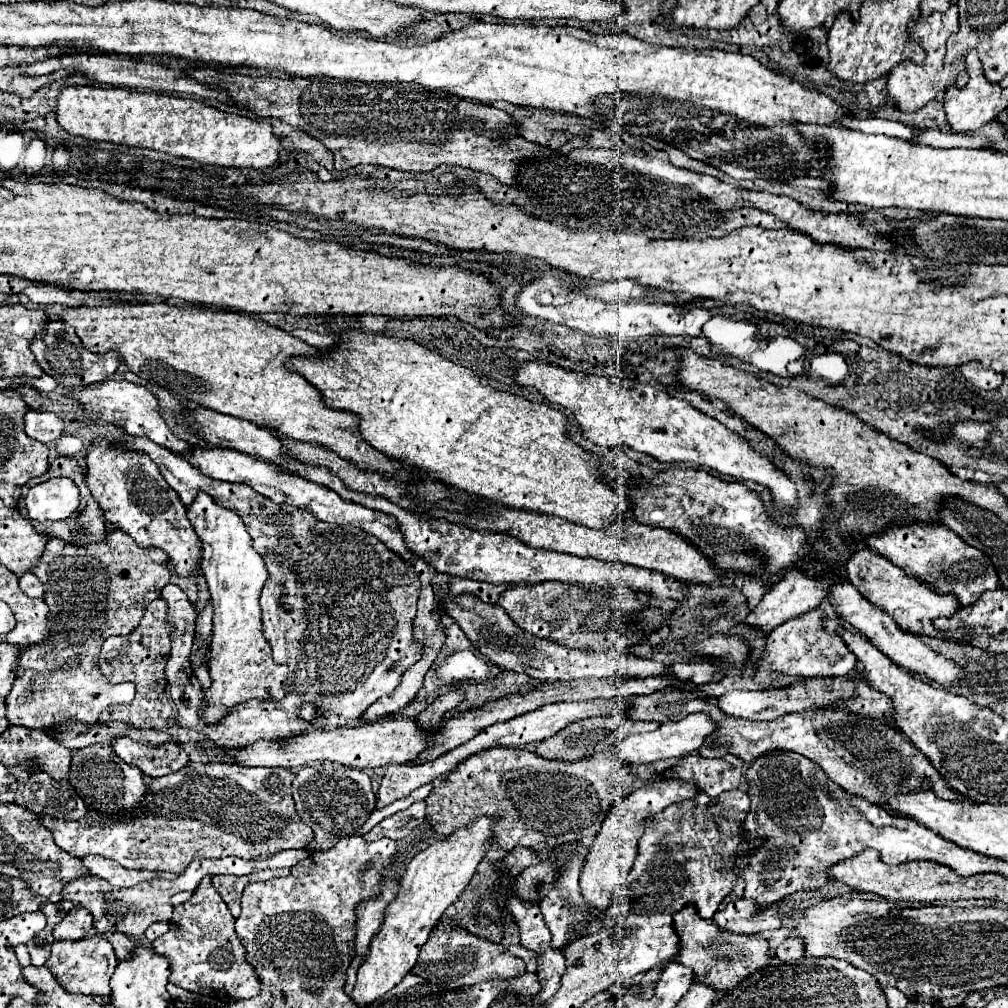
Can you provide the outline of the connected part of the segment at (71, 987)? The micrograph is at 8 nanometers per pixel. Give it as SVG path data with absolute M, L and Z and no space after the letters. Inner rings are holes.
M92 936L84 940L62 940L52 944L50 960L46 962L48 968L56 974L58 982L72 994L98 994L98 996L110 996L110 978L118 966L116 954L112 950L112 944L102 936Z

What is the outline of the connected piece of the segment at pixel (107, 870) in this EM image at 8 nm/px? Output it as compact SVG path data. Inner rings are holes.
M94 854L84 856L80 862L82 862L84 868L90 870L90 874L96 874L96 876L104 878L112 886L118 886L118 888L122 888L122 886L134 886L140 880L158 878L158 874L152 874L148 870L126 870L118 862L102 858L102 856L94 856Z

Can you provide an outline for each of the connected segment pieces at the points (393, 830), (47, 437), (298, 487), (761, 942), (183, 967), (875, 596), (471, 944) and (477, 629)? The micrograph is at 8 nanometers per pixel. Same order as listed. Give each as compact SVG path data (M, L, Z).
M414 802L410 808L396 812L388 818L384 818L378 826L374 826L370 832L364 834L368 842L378 840L378 838L392 838L392 840L404 840L410 836L410 832L424 822L426 816L426 804L424 802Z
M30 410L28 414L24 414L24 424L26 424L26 434L42 444L56 442L58 438L64 436L64 420L54 412Z
M196 448L192 458L190 458L190 464L200 468L206 476L210 478L216 478L216 480L226 480L226 482L240 482L240 484L248 484L250 488L254 488L256 492L260 492L262 496L270 498L272 502L276 504L292 504L292 506L298 506L306 512L310 512L314 518L322 520L322 522L328 522L328 524L352 524L352 526L358 526L362 528L364 532L376 536L378 540L382 540L390 550L394 550L398 556L402 556L404 560L410 560L412 554L410 550L404 546L402 542L402 534L398 530L398 524L392 516L388 514L382 514L382 512L376 512L376 510L370 510L370 508L364 508L360 504L354 504L354 502L348 502L344 498L340 498L336 492L320 486L320 484L312 484L296 474L288 474L284 470L280 470L278 466L272 466L270 462L264 462L264 460L258 460L258 458L252 458L248 454L240 454L238 450L224 450L224 448L212 448L212 450L202 450L202 448Z
M692 904L674 914L674 926L676 932L680 934L680 952L676 960L694 970L694 982L706 982L716 990L728 990L738 986L738 982L744 980L746 976L770 964L768 942L762 936L732 934L720 930L712 920L700 918Z
M202 878L200 886L196 886L192 898L174 908L174 916L170 920L170 930L152 942L154 952L162 954L170 962L170 970L172 970L170 982L184 990L190 990L190 992L196 992L202 996L210 996L216 1000L248 1000L248 998L258 996L260 978L258 978L256 970L252 970L252 964L244 958L244 944L236 936L234 922L236 922L234 916L230 914L226 902L220 898L220 894L214 890L210 878Z
M864 548L856 552L842 570L842 580L848 580L870 604L880 606L902 630L908 630L910 634L920 634L928 638L948 640L946 630L936 630L934 620L940 616L952 616L960 608L958 598L952 594L934 594L928 586L920 584L918 580L910 578L900 570L896 564L886 560L884 556Z
M440 922L436 926L432 938L428 938L426 946L420 950L418 962L414 966L414 974L448 990L473 986L490 979L511 979L512 976L522 976L524 972L526 964L510 956L504 946L472 936L464 930L456 930L450 922Z
M462 594L458 598L448 598L444 602L448 614L456 620L456 624L462 628L462 632L468 636L468 640L474 644L474 648L486 656L492 664L500 668L516 673L528 674L530 678L536 678L540 682L560 682L560 680L578 680L578 678L612 678L612 676L624 676L624 678L648 678L654 674L662 674L668 666L662 662L656 662L646 656L636 656L630 650L618 652L618 650L576 650L570 646L564 646L560 642L552 642L548 638L536 638L534 634L528 634L500 606L484 604L472 594Z

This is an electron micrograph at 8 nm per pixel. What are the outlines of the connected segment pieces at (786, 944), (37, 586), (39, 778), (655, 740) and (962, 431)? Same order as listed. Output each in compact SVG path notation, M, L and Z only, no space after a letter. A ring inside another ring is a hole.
M786 938L786 940L776 948L774 956L776 956L780 962L788 962L788 960L800 958L800 956L802 956L802 944L800 944L800 940L796 940L796 938Z
M32 572L20 576L20 588L22 588L24 594L28 594L32 598L42 598L44 596L44 588L42 588L40 580Z
M32 772L22 790L24 806L36 816L56 820L86 818L86 806L68 780L52 780L46 772Z
M692 714L680 722L666 722L662 724L658 730L654 732L646 732L646 734L634 734L630 738L626 738L624 742L620 742L618 746L618 754L620 758L630 766L642 766L642 764L656 764L660 760L668 760L668 758L678 758L682 754L690 754L696 748L702 746L704 738L714 730L714 722L706 716L706 714Z
M962 420L952 428L952 434L956 438L960 438L964 442L964 446L984 448L990 428L992 428L990 424L982 424L982 422L974 422L974 420Z

